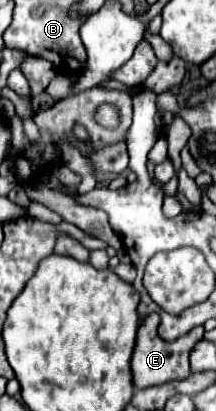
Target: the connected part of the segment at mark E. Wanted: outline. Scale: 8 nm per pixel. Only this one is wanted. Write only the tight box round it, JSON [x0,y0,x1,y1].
[132,314,192,388]

